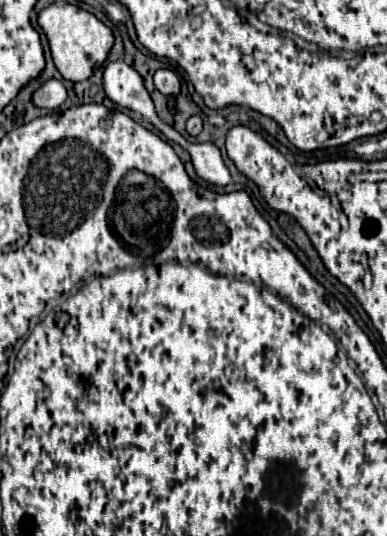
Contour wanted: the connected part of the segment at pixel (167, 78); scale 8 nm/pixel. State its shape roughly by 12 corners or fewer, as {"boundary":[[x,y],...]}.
{"boundary":[[170,67],[154,74],[154,86],[178,98],[181,81]]}

